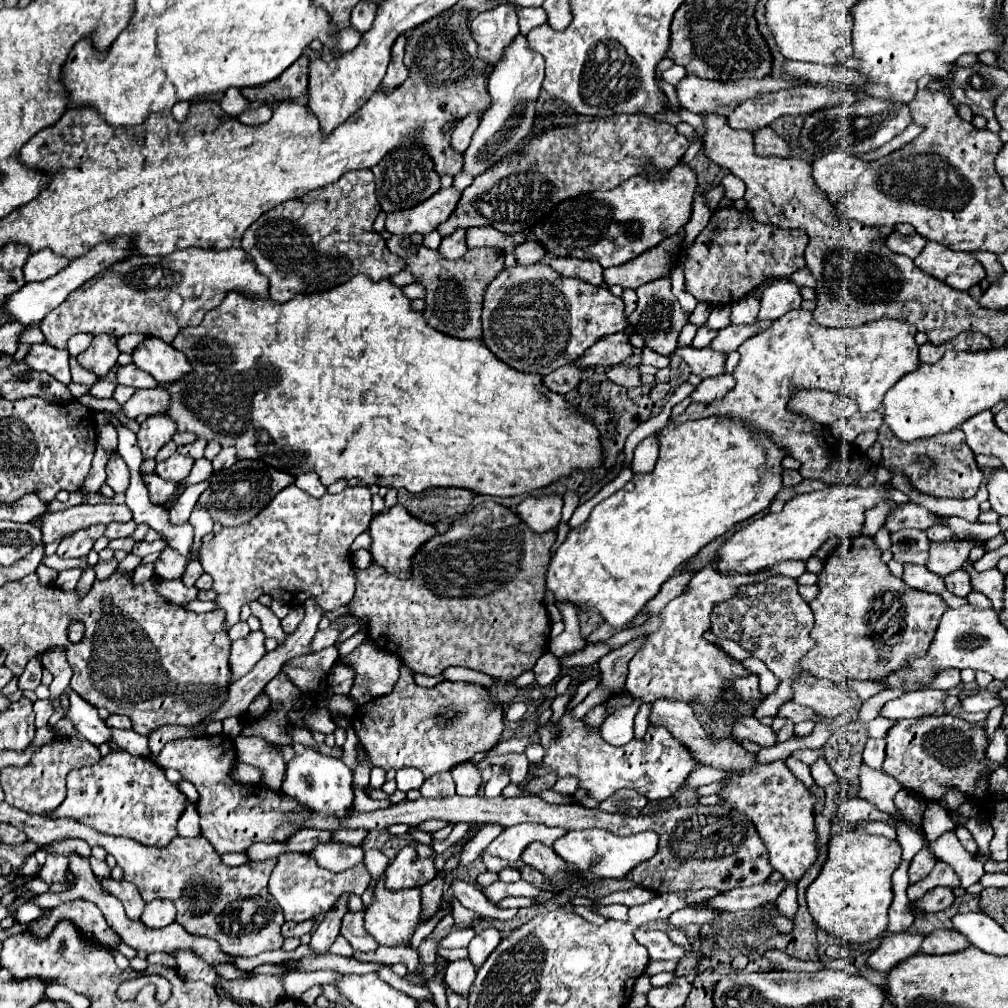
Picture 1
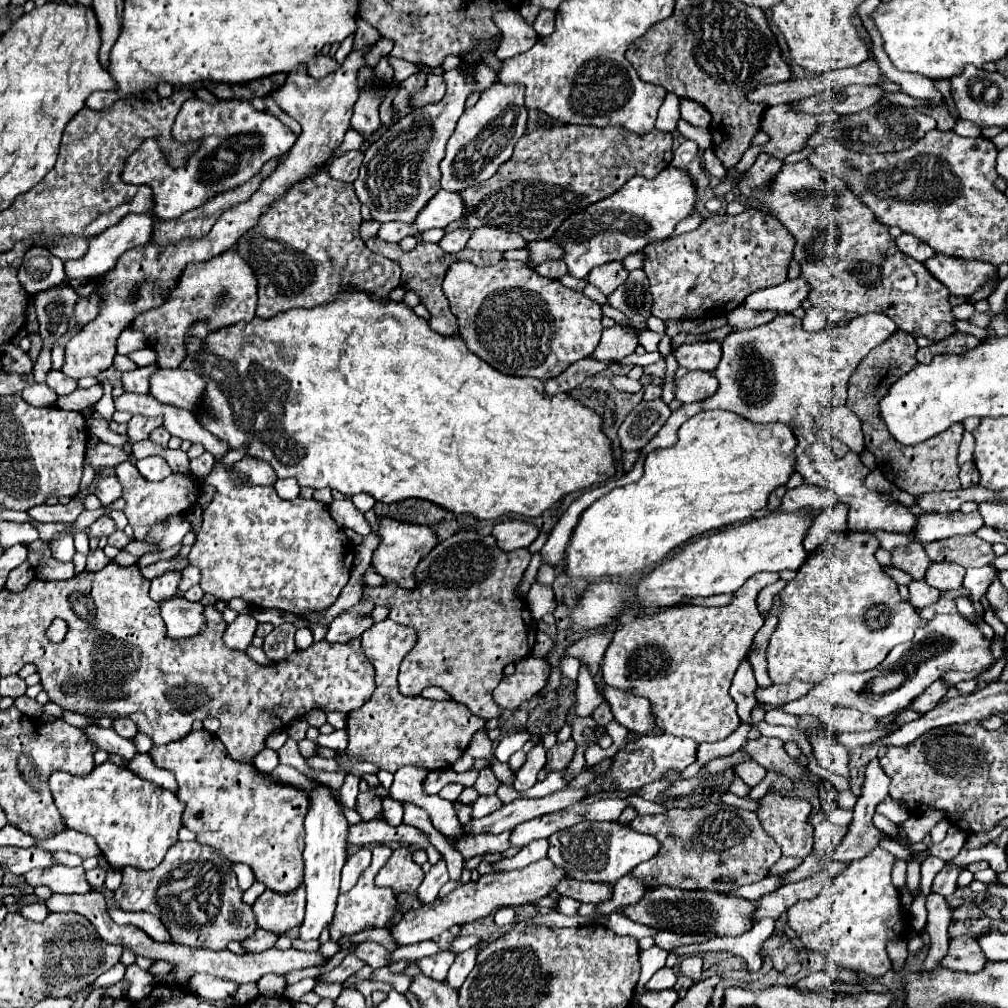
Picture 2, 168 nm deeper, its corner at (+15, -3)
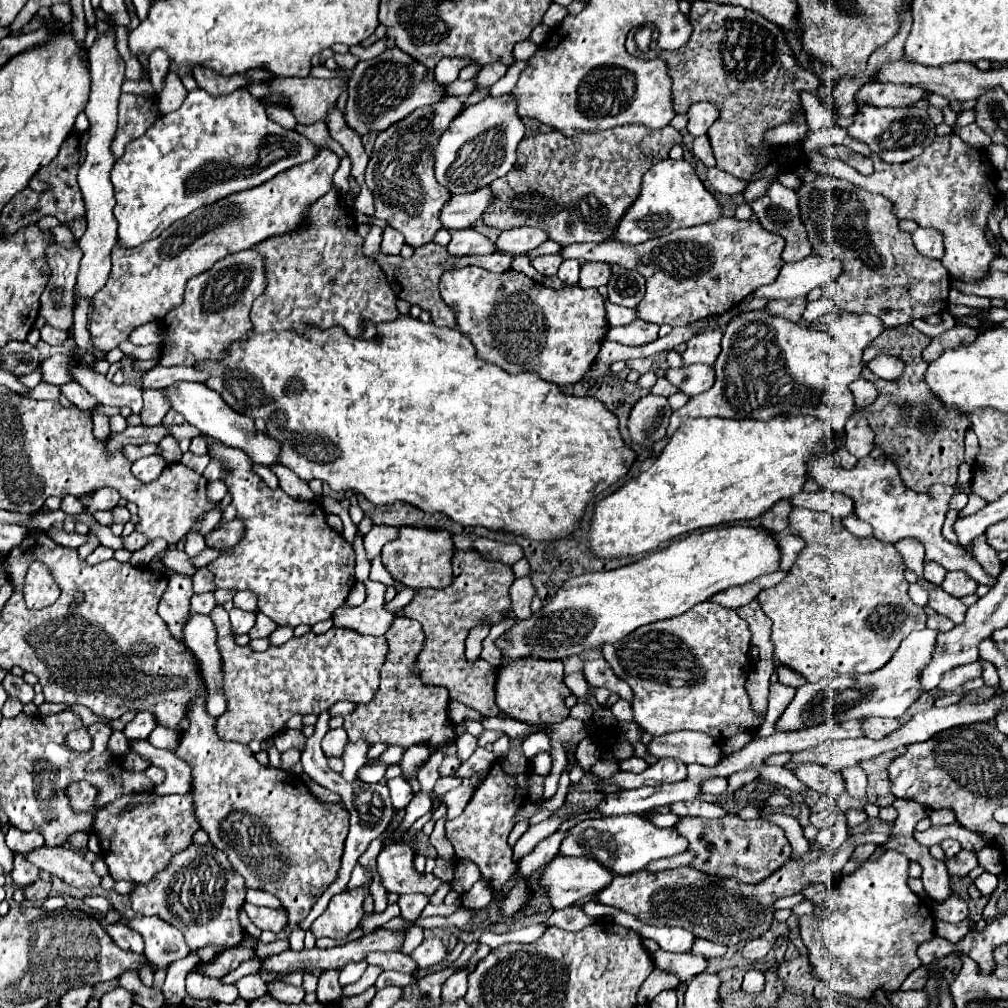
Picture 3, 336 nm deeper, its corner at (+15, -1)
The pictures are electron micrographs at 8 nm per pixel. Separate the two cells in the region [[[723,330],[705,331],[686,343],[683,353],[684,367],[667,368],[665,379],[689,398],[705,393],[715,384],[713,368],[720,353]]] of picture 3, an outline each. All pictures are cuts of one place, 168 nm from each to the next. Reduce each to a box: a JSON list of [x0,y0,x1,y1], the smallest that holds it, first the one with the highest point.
[[680,330,723,366],[665,364,715,398]]

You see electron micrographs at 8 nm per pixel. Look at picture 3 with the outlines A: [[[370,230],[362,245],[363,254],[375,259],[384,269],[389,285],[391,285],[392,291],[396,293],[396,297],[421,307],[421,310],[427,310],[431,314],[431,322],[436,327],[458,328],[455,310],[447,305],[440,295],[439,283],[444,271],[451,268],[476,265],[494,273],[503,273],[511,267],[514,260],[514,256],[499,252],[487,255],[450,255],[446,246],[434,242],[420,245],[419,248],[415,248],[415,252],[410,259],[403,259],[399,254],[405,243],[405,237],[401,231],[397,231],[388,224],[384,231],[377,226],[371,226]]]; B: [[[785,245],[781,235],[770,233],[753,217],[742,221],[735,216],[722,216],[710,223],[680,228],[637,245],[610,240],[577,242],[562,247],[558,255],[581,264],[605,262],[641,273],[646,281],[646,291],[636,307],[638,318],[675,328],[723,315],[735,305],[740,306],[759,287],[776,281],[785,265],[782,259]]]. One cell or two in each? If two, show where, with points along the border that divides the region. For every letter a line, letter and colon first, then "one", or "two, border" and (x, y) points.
A: two, border (382, 231), (380, 250), (390, 254), (398, 254)
B: one

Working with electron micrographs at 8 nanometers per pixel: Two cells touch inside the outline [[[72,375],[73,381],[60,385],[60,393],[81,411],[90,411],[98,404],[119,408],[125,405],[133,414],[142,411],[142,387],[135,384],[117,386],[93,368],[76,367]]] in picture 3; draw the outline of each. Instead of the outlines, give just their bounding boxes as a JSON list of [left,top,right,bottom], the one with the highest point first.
[[72,367,144,414],[60,380,98,411]]

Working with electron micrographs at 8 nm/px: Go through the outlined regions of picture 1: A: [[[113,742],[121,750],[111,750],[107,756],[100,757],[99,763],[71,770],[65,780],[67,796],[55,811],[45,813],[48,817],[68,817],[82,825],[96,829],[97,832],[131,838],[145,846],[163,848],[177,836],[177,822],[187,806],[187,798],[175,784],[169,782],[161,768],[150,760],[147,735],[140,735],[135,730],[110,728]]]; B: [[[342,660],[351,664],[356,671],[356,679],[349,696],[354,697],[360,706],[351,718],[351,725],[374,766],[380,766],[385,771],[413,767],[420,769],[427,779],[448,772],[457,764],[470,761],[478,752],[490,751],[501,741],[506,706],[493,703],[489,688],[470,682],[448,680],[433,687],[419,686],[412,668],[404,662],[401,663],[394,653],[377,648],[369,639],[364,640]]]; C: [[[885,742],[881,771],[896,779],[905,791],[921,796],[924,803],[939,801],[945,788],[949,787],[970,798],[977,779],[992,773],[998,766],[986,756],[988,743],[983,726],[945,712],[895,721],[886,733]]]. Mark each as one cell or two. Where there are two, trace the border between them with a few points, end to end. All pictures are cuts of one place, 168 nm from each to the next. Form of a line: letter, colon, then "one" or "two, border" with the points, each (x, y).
A: two, border (121, 749), (125, 749), (135, 755), (148, 757)
B: two, border (401, 663), (399, 675), (393, 688), (384, 695), (371, 697), (360, 706)
C: one

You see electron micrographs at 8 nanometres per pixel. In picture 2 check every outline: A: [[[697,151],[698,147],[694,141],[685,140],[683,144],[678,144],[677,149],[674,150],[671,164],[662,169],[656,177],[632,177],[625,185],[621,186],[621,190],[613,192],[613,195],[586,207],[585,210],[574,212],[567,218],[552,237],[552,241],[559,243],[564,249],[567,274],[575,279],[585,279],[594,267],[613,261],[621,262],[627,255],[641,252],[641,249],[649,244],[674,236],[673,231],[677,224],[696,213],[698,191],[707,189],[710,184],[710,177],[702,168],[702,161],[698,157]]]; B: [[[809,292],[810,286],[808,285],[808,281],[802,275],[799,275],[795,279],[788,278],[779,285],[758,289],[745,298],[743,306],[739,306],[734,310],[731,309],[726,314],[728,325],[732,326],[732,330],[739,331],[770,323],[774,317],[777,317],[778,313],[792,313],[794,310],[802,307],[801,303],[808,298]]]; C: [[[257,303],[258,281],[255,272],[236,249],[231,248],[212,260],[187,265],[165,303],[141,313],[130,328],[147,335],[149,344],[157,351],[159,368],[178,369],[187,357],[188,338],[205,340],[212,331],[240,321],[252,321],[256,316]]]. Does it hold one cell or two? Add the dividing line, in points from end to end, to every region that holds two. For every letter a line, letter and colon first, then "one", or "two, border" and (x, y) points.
A: two, border (670, 165), (682, 168), (693, 179), (693, 183), (699, 190)
B: two, border (743, 306), (755, 310), (771, 309), (778, 312)
C: one

